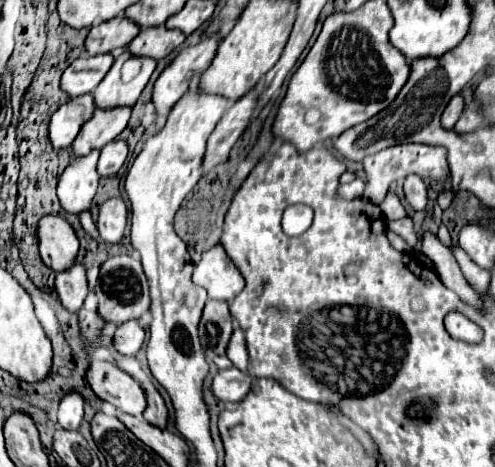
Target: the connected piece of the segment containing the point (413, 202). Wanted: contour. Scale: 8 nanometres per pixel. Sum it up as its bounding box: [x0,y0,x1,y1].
[403,175,427,211]

